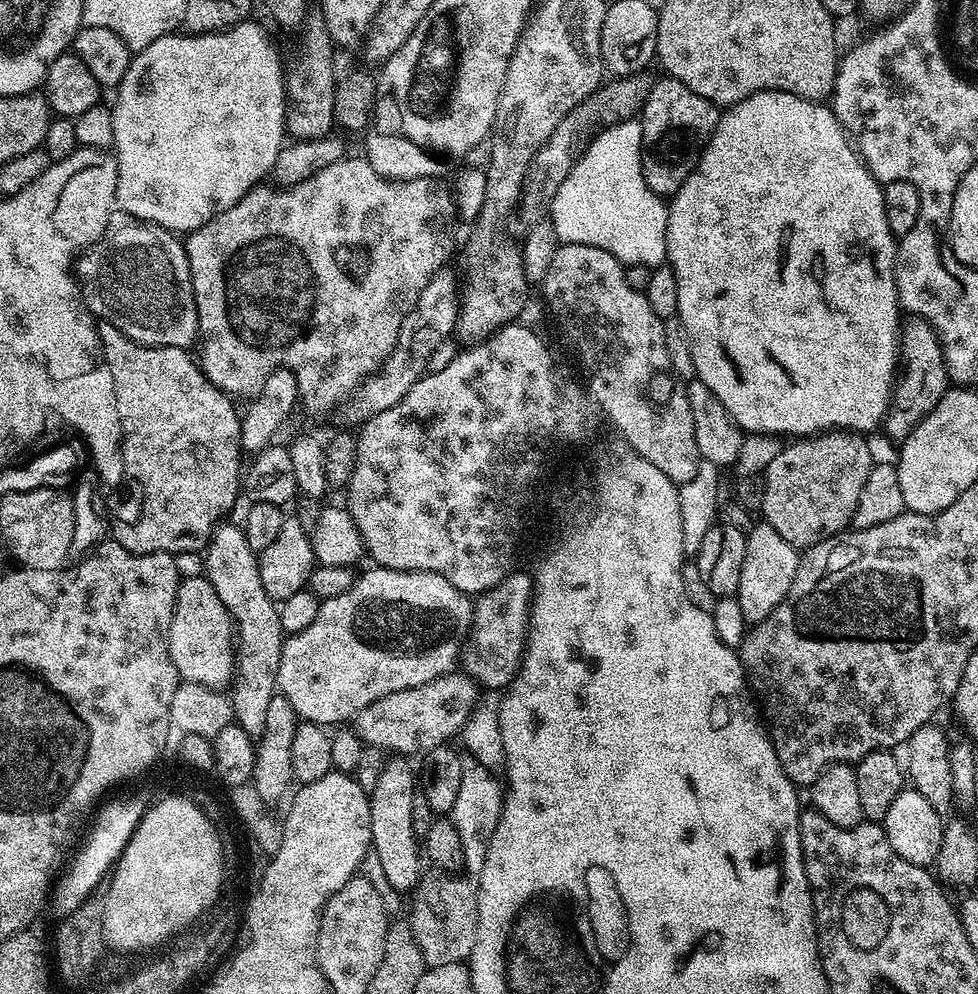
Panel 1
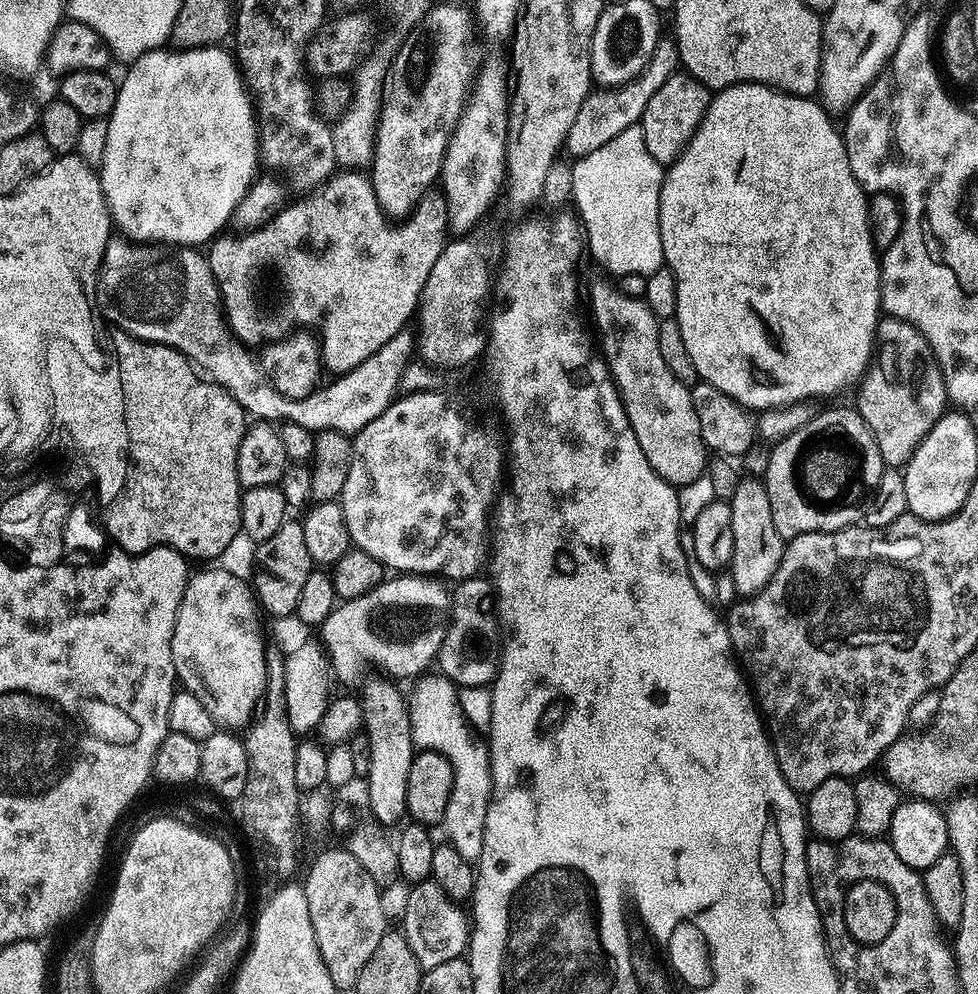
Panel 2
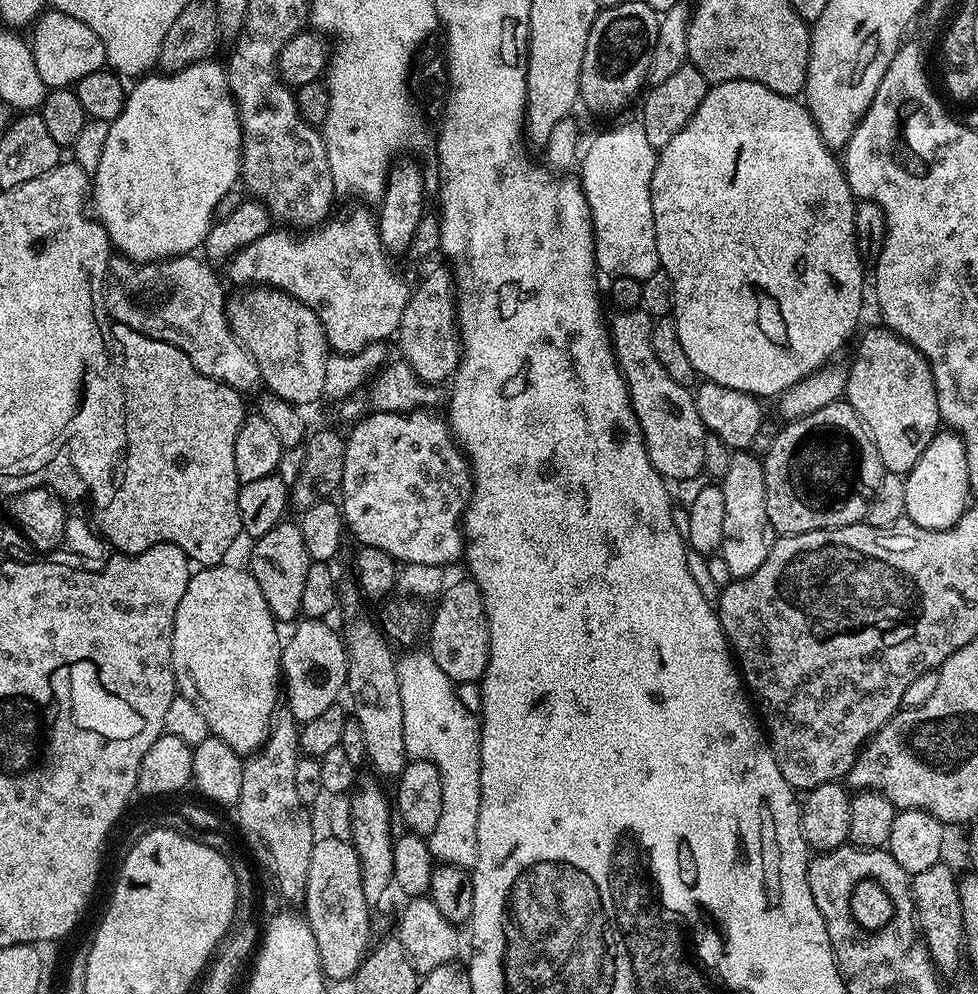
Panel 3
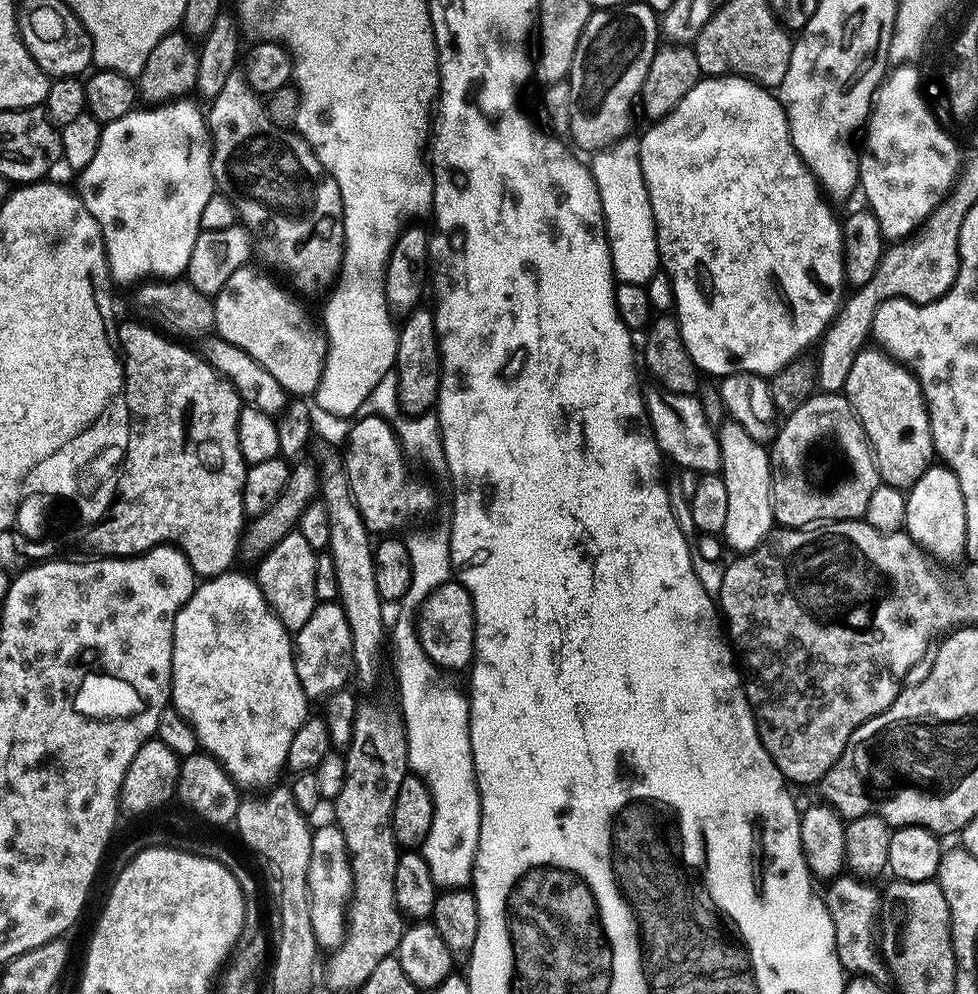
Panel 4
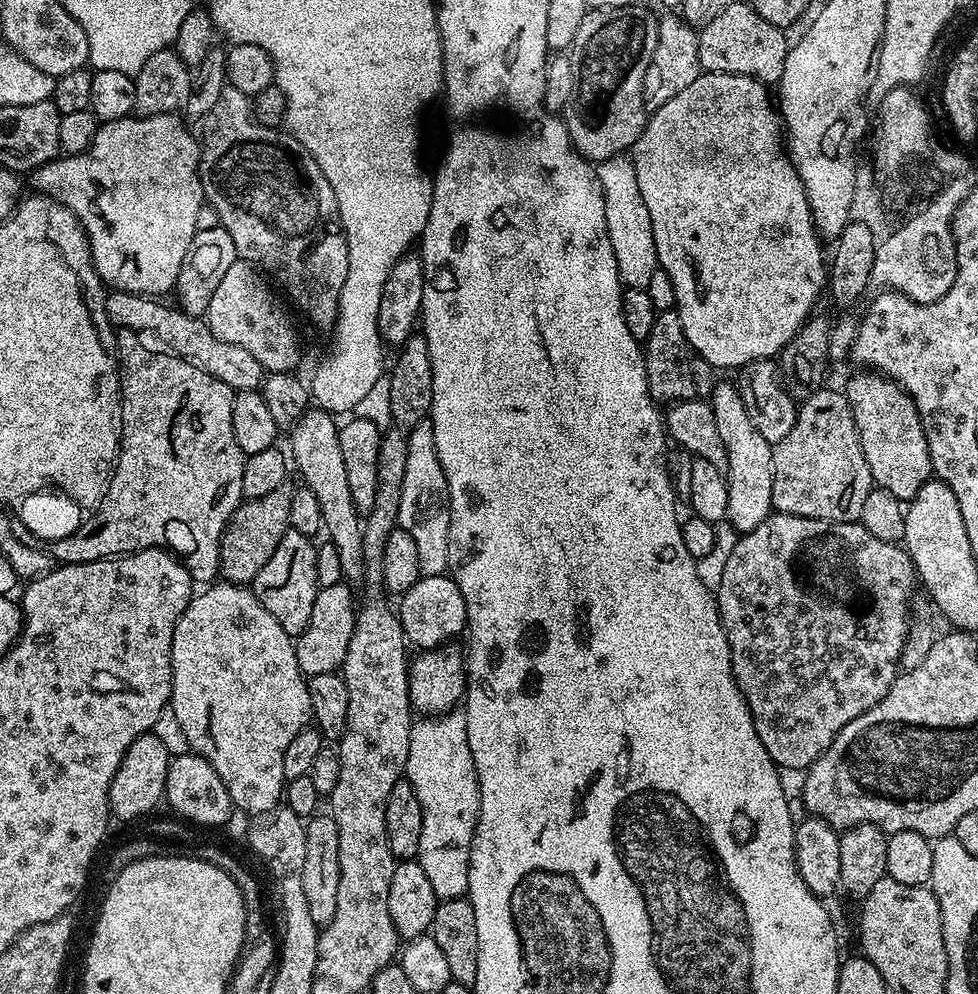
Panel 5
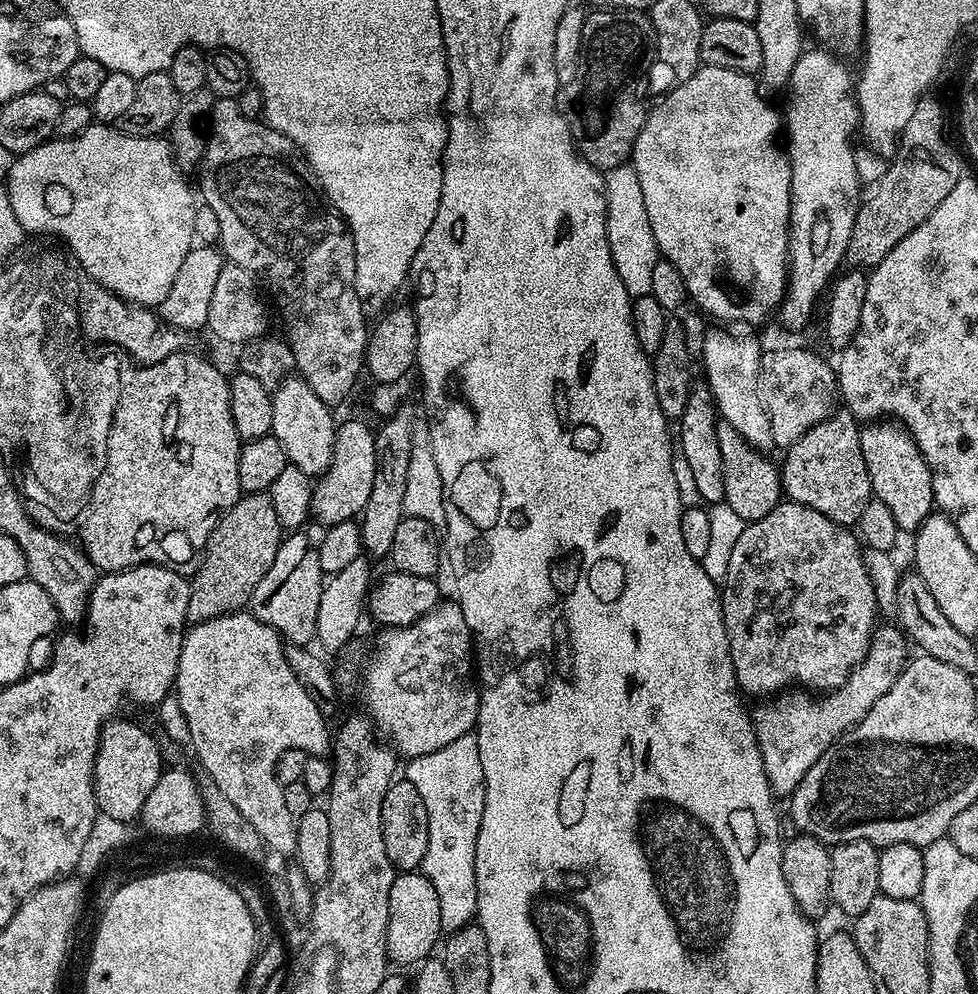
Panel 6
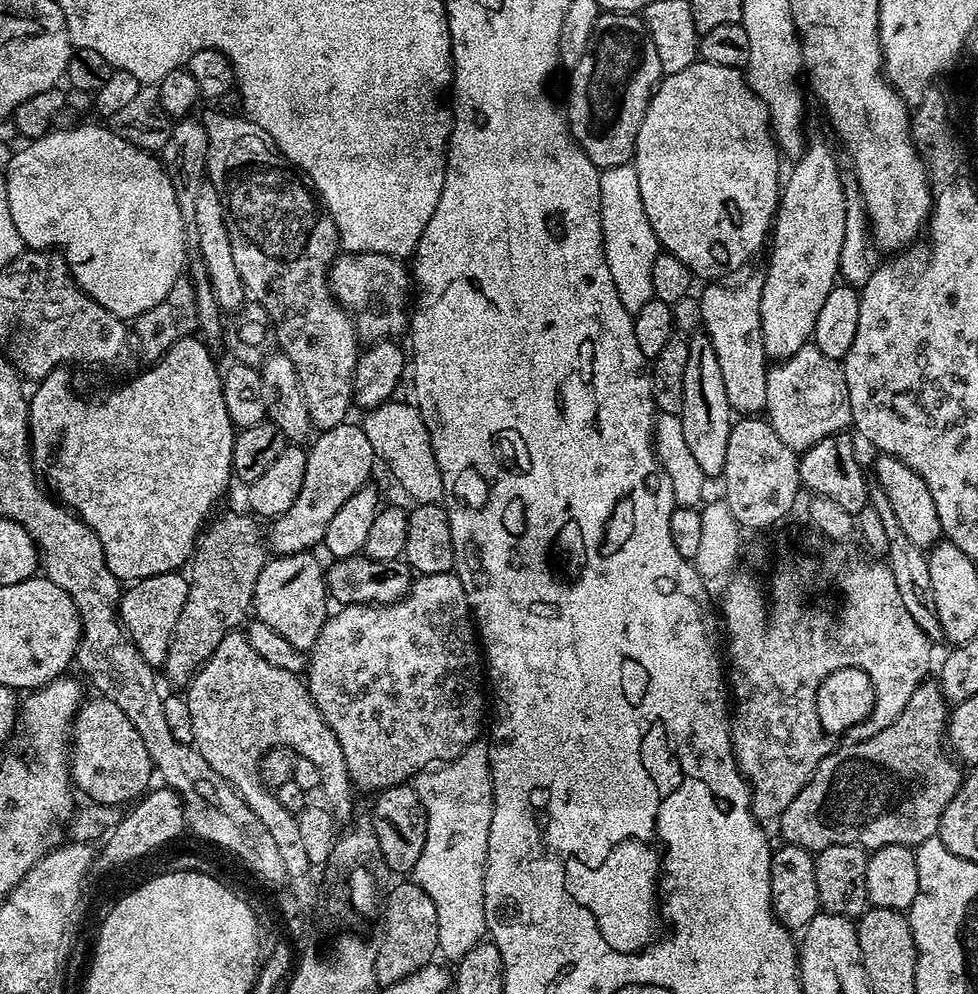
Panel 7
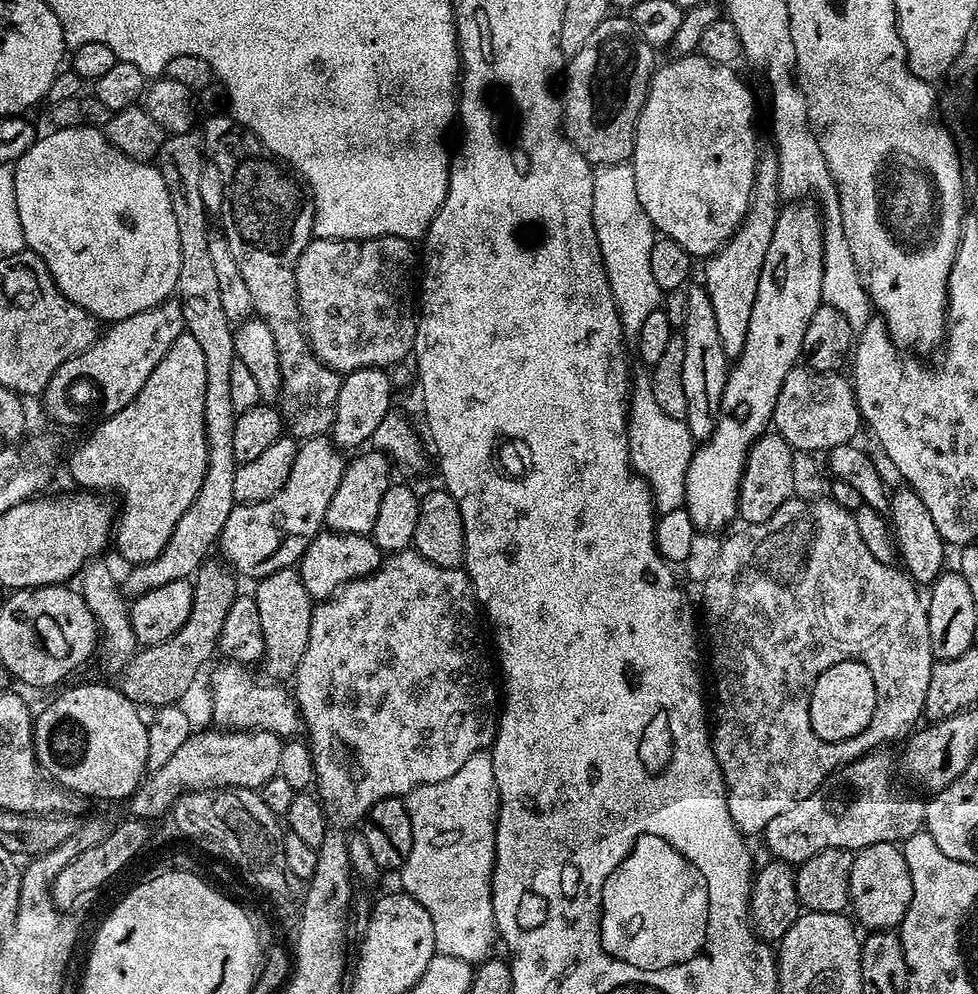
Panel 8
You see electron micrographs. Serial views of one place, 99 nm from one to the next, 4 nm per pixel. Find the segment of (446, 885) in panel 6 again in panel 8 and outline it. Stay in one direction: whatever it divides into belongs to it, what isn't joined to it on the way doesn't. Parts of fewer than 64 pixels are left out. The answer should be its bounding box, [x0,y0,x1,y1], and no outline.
[399,751,500,966]

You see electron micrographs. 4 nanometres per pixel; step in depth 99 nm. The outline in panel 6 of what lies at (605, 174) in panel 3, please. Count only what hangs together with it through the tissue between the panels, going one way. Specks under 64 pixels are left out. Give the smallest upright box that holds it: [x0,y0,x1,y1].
[604,163,662,297]

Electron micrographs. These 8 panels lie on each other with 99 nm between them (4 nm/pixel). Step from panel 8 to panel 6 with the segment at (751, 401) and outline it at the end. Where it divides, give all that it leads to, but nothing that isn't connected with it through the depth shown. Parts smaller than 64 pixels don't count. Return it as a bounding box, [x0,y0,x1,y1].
[778,46,862,328]

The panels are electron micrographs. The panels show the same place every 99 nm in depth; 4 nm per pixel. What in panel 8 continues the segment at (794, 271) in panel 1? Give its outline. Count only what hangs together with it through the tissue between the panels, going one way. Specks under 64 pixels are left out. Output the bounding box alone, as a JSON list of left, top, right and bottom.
[630,54,758,258]

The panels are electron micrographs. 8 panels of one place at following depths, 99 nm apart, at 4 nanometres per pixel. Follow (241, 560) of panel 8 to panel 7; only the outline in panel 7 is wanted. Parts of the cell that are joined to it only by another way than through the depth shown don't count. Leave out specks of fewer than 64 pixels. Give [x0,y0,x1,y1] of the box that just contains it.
[266,422,378,556]

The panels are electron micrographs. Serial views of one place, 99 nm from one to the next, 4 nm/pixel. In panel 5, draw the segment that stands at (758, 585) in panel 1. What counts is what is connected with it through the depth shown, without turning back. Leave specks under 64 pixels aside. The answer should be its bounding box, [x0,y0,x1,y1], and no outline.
[710,382,773,534]

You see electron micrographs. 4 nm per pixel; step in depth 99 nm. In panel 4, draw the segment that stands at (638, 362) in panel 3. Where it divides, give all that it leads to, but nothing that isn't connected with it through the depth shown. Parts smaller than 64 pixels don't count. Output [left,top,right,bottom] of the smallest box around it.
[644,386,720,474]

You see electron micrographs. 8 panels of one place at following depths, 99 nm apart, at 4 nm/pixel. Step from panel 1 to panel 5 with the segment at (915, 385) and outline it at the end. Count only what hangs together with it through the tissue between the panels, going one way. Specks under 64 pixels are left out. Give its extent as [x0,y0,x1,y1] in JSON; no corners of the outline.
[846,370,933,502]

